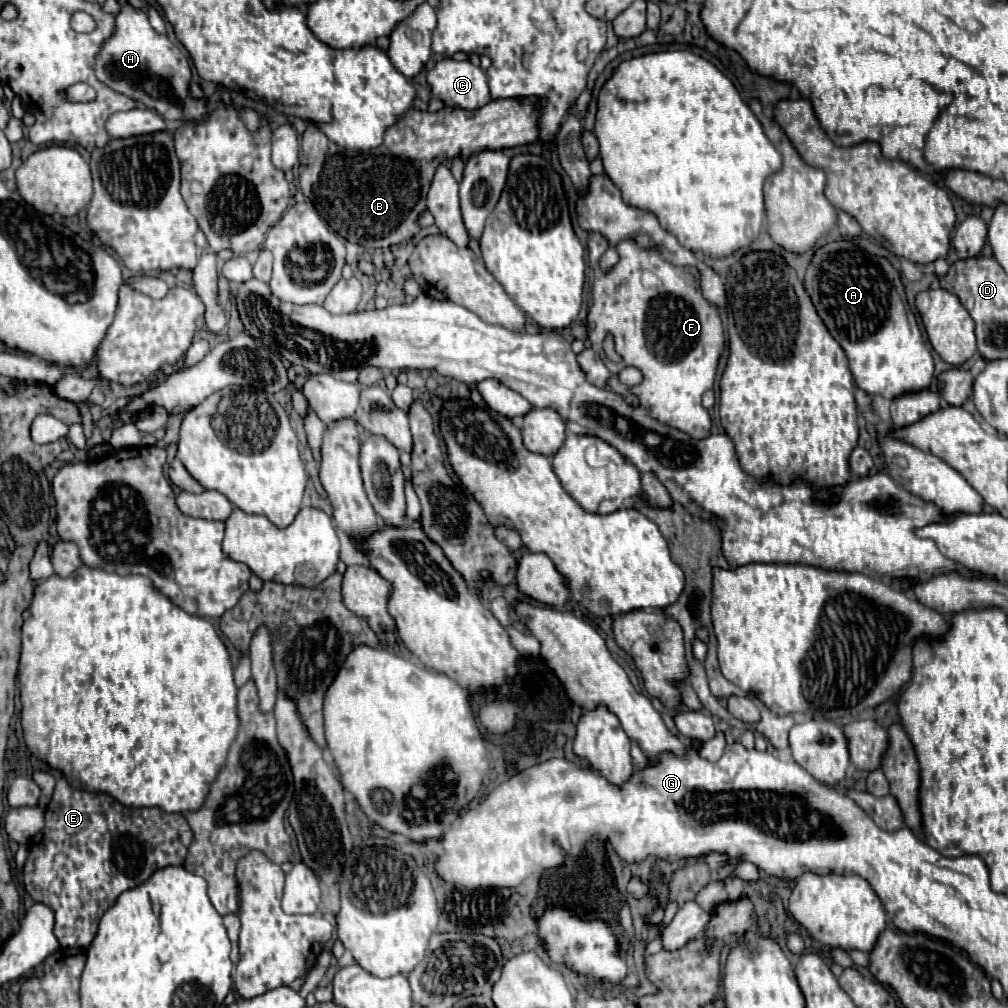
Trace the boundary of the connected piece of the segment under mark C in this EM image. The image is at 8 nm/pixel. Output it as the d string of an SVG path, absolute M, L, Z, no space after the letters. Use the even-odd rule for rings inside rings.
M443 58L427 72L427 82L433 96L443 100L445 106L477 110L491 102L487 76L471 62Z

